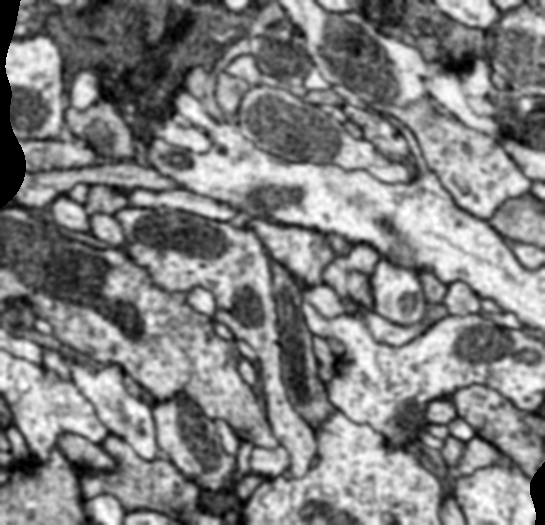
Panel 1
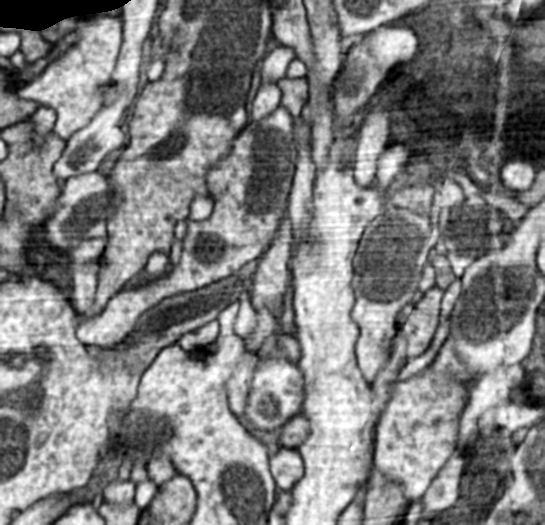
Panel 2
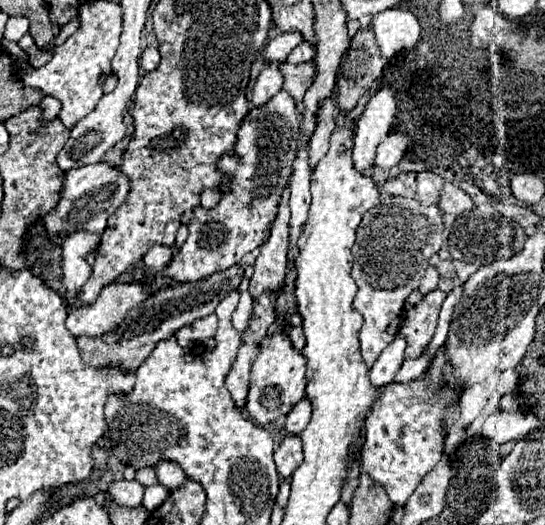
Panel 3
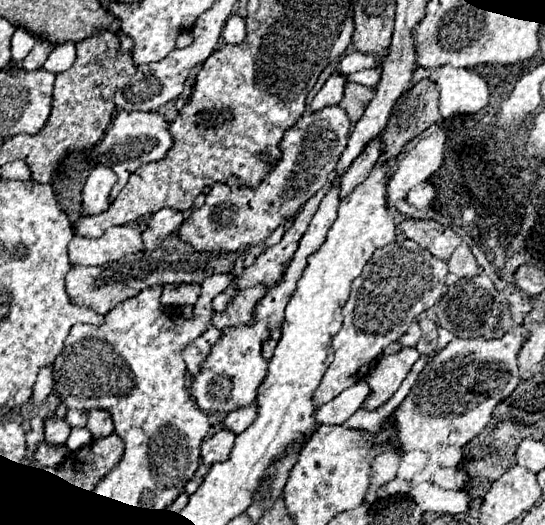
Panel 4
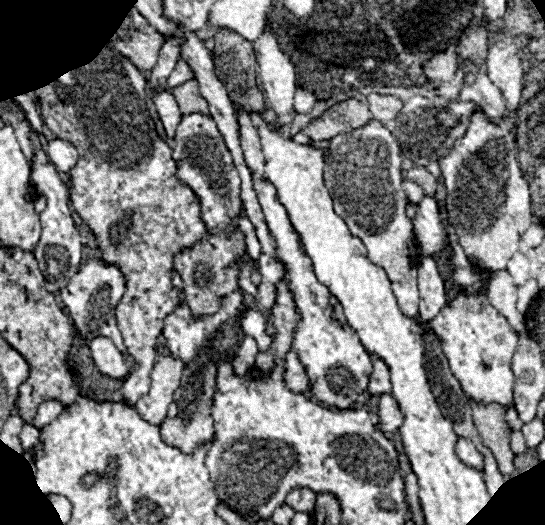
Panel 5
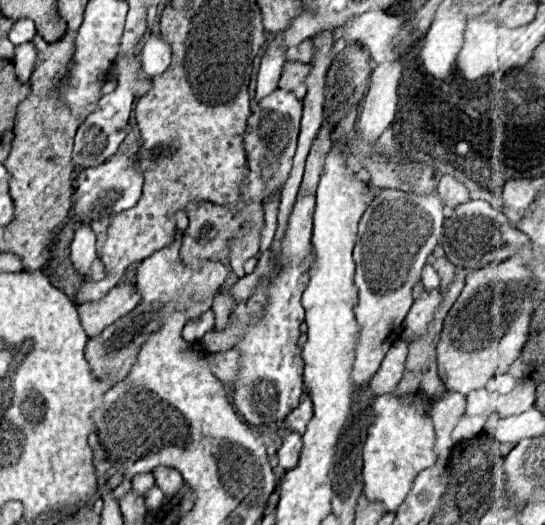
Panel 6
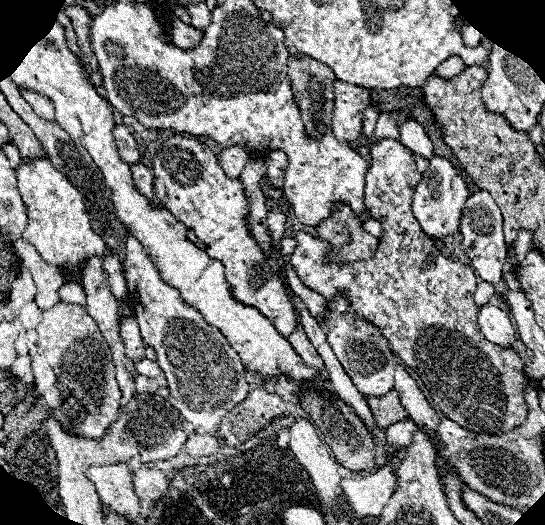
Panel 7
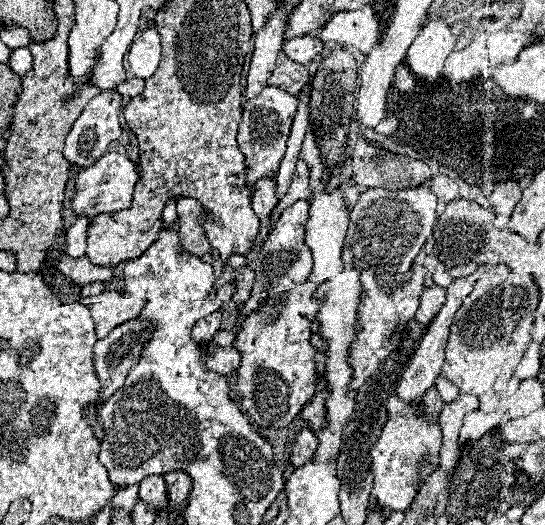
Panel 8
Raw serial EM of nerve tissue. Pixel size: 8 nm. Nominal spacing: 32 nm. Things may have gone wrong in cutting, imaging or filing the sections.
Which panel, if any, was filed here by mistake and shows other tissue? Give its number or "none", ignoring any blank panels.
none

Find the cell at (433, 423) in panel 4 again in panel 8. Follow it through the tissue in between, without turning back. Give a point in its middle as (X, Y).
(493, 327)

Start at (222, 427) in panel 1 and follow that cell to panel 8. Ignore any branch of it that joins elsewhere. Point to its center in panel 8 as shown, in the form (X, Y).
(75, 248)

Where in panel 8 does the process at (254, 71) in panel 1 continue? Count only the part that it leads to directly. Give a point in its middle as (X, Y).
(447, 191)

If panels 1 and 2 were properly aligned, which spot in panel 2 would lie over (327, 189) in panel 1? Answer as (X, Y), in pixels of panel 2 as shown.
(328, 296)

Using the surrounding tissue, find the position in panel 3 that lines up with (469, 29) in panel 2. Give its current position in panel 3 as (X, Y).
(465, 19)

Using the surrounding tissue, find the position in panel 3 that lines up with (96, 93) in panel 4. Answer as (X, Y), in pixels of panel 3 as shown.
(40, 162)

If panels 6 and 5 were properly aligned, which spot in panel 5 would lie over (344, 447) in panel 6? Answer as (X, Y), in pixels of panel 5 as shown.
(433, 378)

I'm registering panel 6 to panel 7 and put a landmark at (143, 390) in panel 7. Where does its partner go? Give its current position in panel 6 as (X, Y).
(451, 265)

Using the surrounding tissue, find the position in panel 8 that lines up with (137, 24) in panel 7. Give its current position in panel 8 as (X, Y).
(208, 520)

